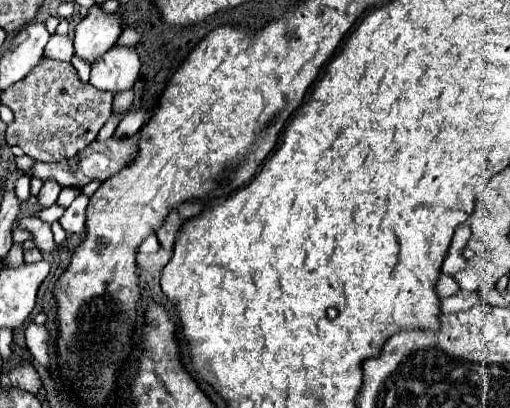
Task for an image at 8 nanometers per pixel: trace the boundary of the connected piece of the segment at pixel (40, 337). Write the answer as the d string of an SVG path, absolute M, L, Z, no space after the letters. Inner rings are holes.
M31 322L25 328L25 340L27 340L27 348L31 352L39 352L45 348L45 342L49 340L49 332L45 326L37 326Z

